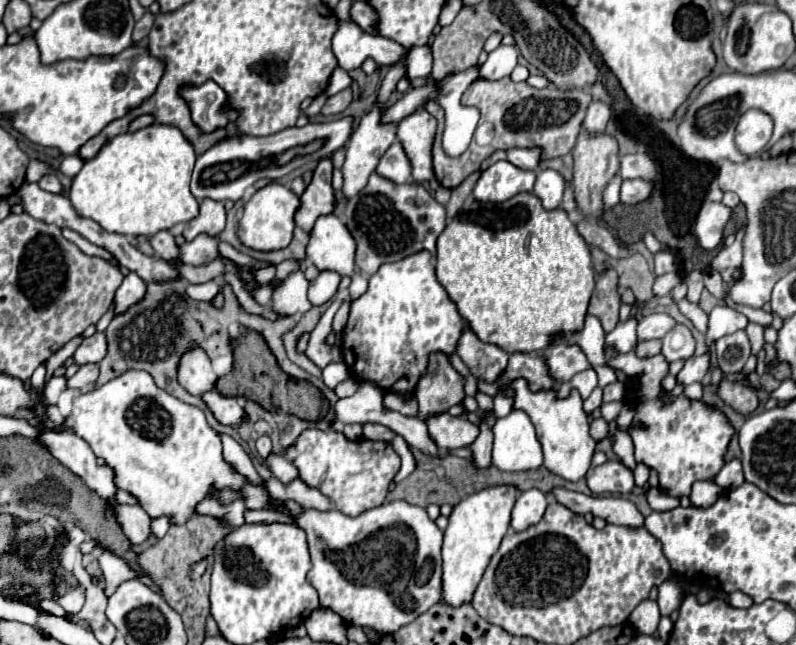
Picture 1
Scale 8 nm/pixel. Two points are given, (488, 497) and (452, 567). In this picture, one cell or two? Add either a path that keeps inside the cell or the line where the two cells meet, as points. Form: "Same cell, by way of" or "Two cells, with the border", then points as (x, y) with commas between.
Same cell, by way of (480, 505), (458, 550)

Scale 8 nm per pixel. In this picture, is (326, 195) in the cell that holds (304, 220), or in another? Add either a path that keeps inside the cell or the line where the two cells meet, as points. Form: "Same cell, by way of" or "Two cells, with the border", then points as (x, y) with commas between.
Same cell, by way of (316, 208)

